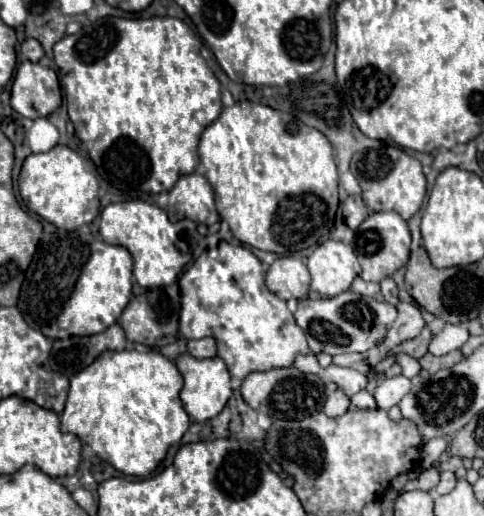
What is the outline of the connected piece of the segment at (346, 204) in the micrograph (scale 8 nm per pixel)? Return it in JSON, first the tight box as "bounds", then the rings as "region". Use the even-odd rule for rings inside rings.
{"bounds":[342,195,368,229],"region":[[[350,195],[342,204],[344,221],[350,229],[358,229],[358,225],[368,217],[368,207],[364,205],[360,195]]]}

